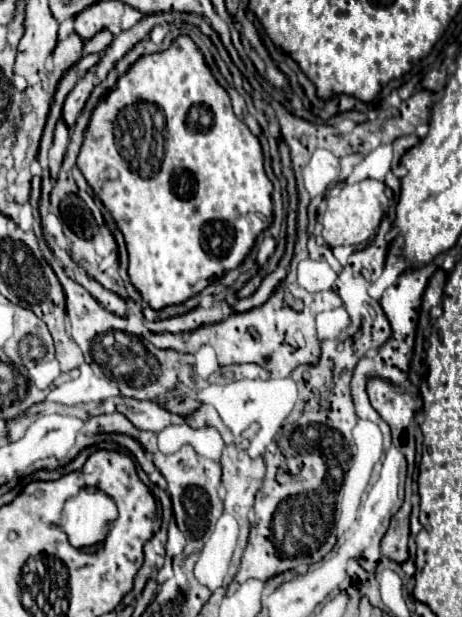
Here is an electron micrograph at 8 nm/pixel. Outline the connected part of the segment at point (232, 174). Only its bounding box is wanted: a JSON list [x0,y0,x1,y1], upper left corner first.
[77,34,273,310]

